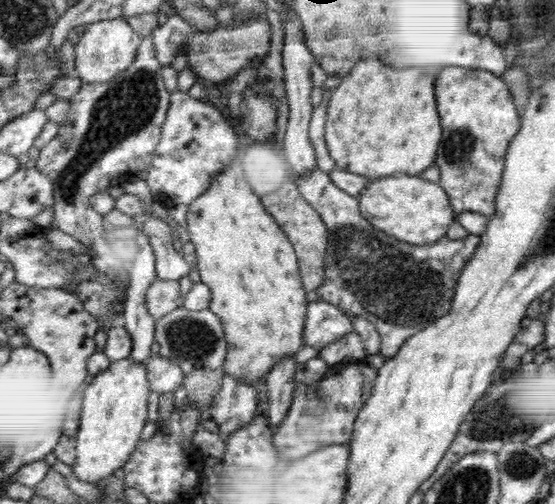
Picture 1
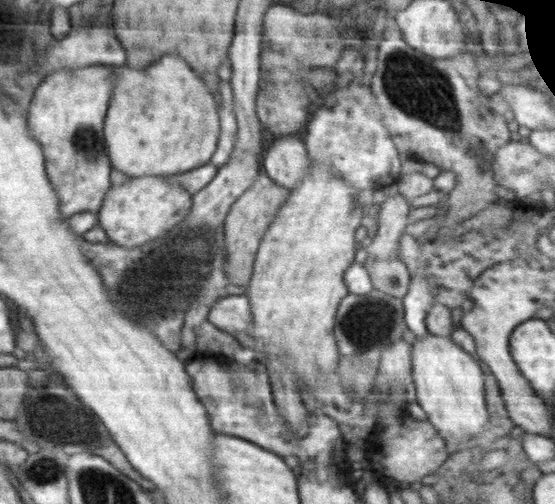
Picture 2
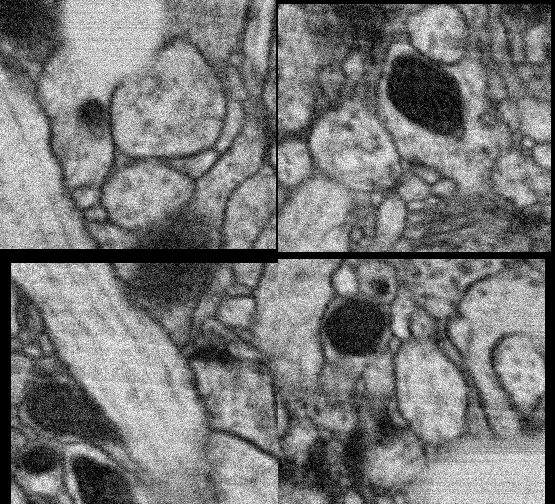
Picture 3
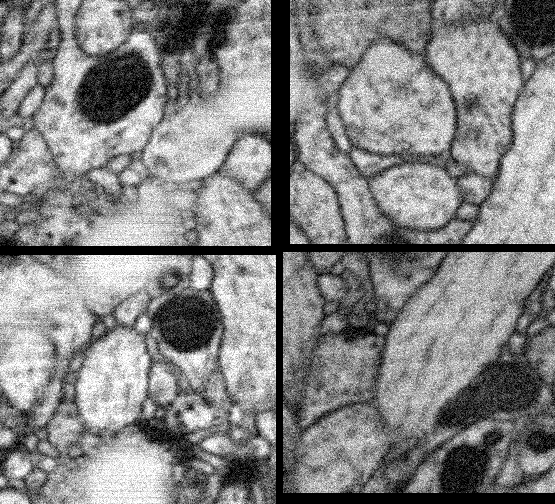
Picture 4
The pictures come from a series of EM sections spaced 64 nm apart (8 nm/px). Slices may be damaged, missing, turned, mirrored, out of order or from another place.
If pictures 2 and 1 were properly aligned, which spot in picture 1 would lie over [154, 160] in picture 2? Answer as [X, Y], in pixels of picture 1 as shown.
[393, 162]

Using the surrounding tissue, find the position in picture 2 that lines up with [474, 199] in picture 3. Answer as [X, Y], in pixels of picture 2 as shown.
[475, 191]

